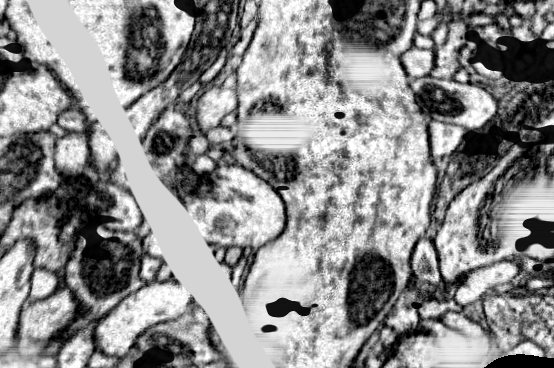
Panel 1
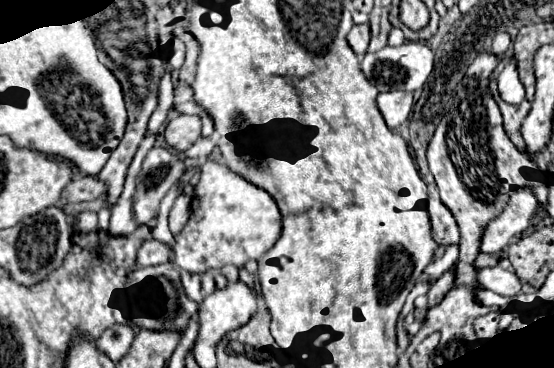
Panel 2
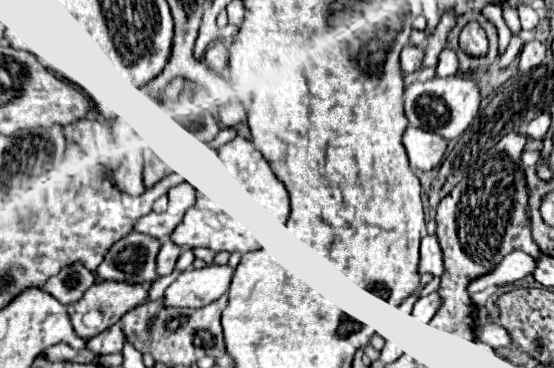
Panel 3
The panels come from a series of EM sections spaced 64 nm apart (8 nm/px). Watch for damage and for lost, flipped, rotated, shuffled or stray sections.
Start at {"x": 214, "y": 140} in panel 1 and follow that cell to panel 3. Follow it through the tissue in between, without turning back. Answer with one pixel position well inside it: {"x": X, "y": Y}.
{"x": 233, "y": 116}

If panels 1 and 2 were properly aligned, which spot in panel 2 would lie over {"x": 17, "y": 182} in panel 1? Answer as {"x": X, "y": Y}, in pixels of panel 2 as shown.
{"x": 39, "y": 269}

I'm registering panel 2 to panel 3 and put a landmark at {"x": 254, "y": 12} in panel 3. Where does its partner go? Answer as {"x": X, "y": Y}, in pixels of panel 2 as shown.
{"x": 214, "y": 34}

